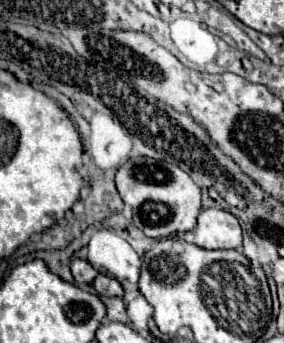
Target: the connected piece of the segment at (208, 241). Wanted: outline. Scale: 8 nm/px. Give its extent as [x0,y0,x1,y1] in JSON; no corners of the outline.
[194,208,242,250]

